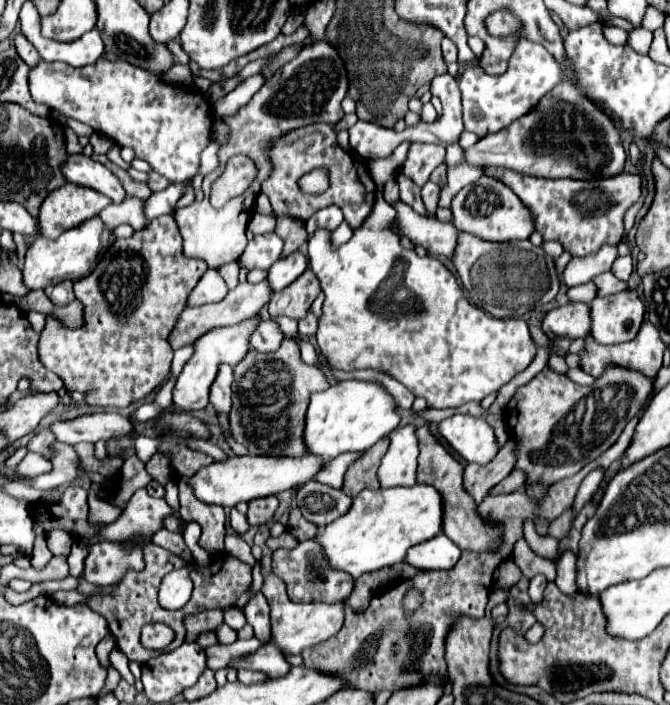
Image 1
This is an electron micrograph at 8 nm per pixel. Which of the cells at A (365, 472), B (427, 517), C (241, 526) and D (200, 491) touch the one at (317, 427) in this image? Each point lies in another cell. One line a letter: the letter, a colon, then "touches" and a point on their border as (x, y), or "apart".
A: touches (374, 444)
B: apart
C: apart
D: touches (317, 455)

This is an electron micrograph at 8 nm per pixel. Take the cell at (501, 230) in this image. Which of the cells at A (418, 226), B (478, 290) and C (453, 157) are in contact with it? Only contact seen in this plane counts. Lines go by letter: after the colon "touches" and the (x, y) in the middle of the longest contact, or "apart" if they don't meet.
A: touches (455, 226)
B: touches (492, 241)
C: touches (463, 187)

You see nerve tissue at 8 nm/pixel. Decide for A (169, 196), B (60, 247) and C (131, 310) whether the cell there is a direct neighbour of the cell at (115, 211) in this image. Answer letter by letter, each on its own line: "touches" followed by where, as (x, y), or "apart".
A: touches (145, 213)
B: touches (104, 222)
C: touches (144, 228)

